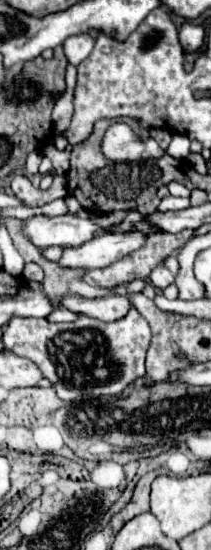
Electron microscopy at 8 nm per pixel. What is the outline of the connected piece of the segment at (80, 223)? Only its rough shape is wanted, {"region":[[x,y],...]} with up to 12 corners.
{"region":[[76,215],[26,219],[40,249],[78,247],[100,227]]}

